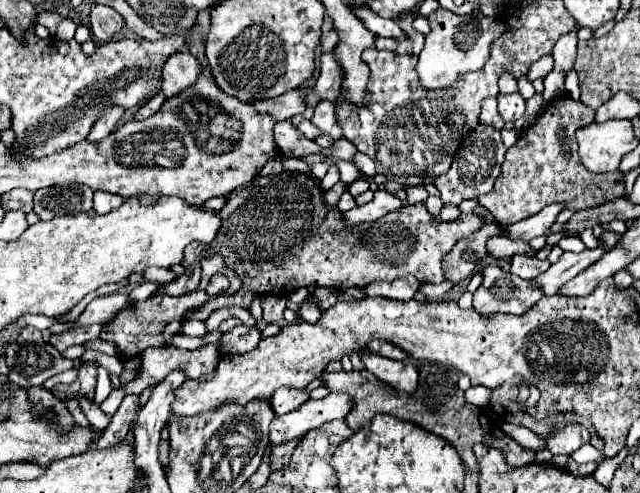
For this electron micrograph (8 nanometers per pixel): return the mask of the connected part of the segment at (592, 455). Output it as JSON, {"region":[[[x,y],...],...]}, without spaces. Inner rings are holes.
{"region":[[[584,445],[584,447],[580,447],[578,451],[574,451],[572,455],[570,455],[570,459],[574,459],[576,463],[588,463],[588,461],[600,461],[604,457],[604,453],[602,451],[598,451],[598,449],[594,449],[592,445]]]}

